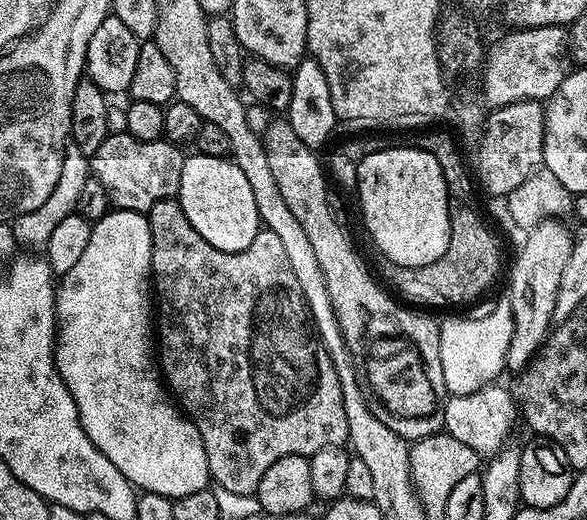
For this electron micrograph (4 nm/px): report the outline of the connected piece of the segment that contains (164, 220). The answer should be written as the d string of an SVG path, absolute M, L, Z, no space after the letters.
M177 198L159 200L147 211L147 217L151 228L151 286L155 291L155 338L159 343L159 369L180 409L197 425L203 448L207 452L210 479L230 492L256 495L259 480L263 480L263 472L267 472L267 468L271 468L275 460L283 460L283 456L292 454L311 456L328 446L344 447L349 441L349 429L347 412L343 412L343 392L339 376L335 372L331 356L327 354L327 348L321 343L317 329L313 326L305 297L299 288L299 280L295 280L295 272L291 272L291 264L279 236L263 228L247 248L239 252L223 252L207 244L207 240L203 240L203 236L195 232Z

